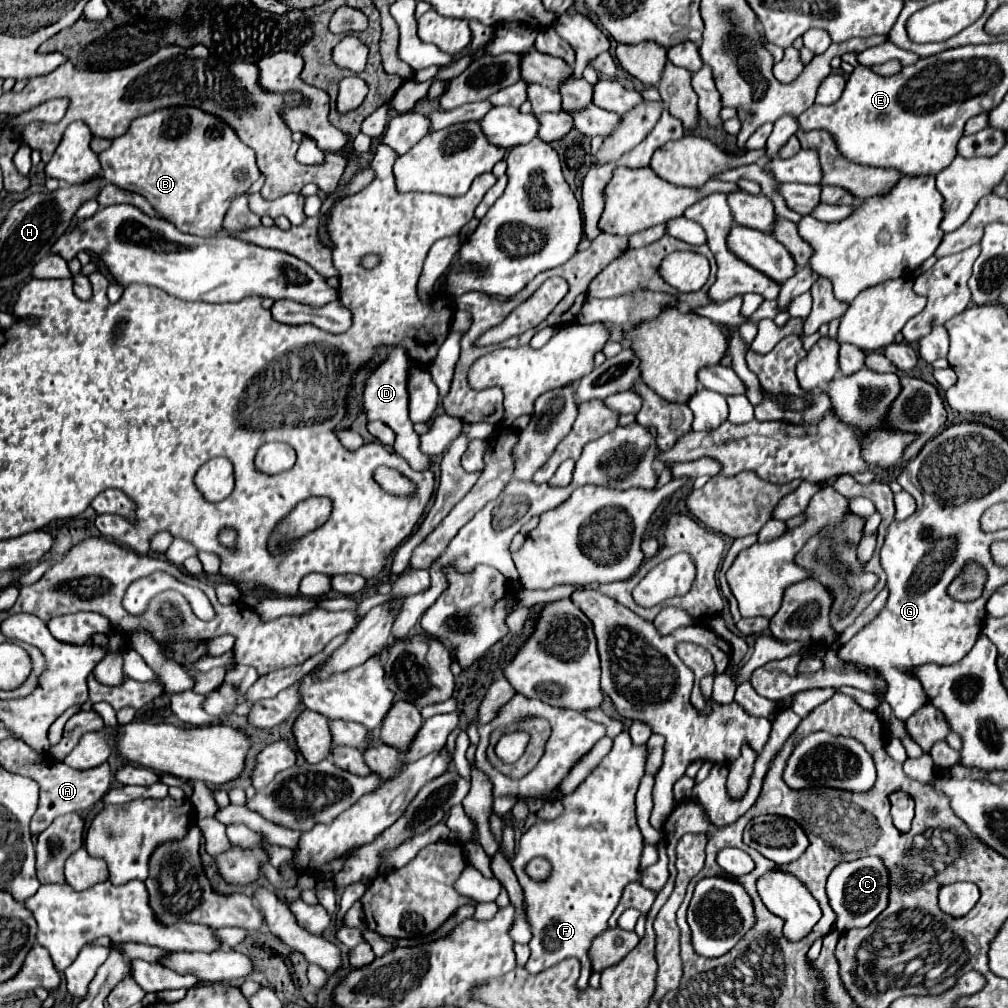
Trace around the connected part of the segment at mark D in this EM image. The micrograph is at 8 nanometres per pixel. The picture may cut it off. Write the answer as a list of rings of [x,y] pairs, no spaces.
[[[401,345],[391,349],[391,353],[375,367],[375,371],[371,371],[369,379],[365,381],[363,407],[365,407],[365,415],[369,421],[375,421],[375,419],[383,421],[395,431],[397,435],[395,451],[403,459],[407,459],[407,463],[415,471],[423,471],[429,467],[429,457],[419,451],[419,435],[413,431],[413,423],[409,421],[409,415],[407,415],[407,353],[403,357]]]

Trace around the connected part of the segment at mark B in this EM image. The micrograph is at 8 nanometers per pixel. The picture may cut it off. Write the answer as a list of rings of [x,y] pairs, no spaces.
[[[165,107],[137,117],[131,121],[125,135],[113,139],[111,147],[99,153],[99,161],[103,167],[103,179],[107,183],[113,183],[125,191],[141,193],[179,231],[201,237],[215,235],[219,231],[229,203],[237,195],[247,193],[247,189],[261,175],[255,165],[255,153],[239,141],[235,131],[223,123],[221,117],[197,107]]]

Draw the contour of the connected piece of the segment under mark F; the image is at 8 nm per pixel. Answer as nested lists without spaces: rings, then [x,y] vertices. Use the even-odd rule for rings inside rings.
[[[621,731],[615,737],[611,753],[591,771],[575,793],[563,799],[563,817],[551,823],[537,821],[523,833],[519,853],[511,865],[523,889],[525,915],[533,933],[529,941],[531,957],[525,965],[531,975],[541,973],[567,957],[577,957],[581,961],[577,989],[587,987],[591,975],[588,956],[591,941],[607,929],[607,921],[619,903],[623,887],[639,879],[645,839],[635,821],[635,793],[645,775],[647,755],[647,745],[635,745],[629,731]],[[539,855],[553,865],[551,879],[543,883],[529,879],[523,871],[527,861]]]

